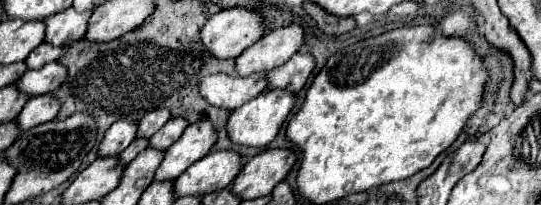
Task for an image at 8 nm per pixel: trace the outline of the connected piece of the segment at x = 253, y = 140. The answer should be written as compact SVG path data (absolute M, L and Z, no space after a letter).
M269 89L269 91L263 91L259 97L247 101L245 105L241 105L239 109L235 109L231 113L229 123L227 123L227 133L229 133L231 141L235 141L239 145L265 147L279 133L279 129L281 129L283 121L287 119L287 115L291 113L295 101L297 101L295 93L291 93L287 89Z

